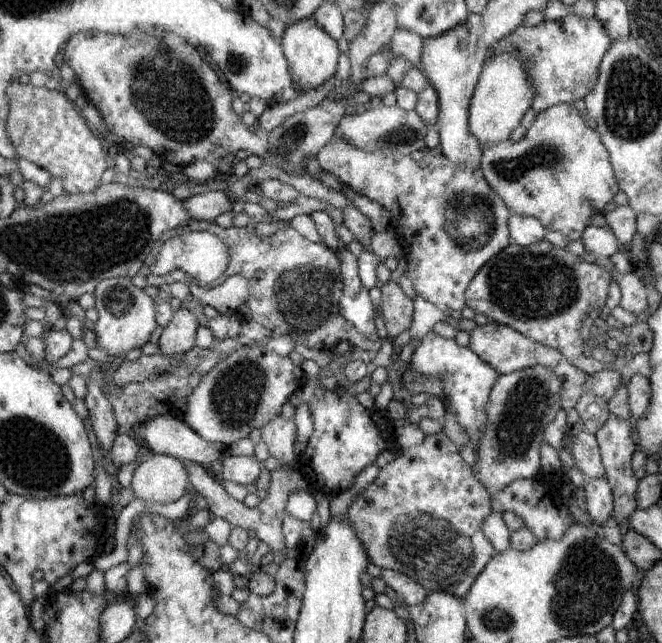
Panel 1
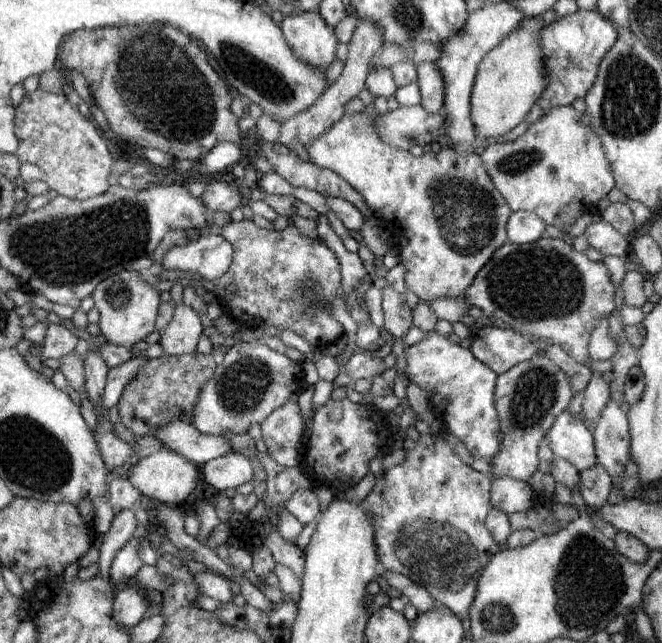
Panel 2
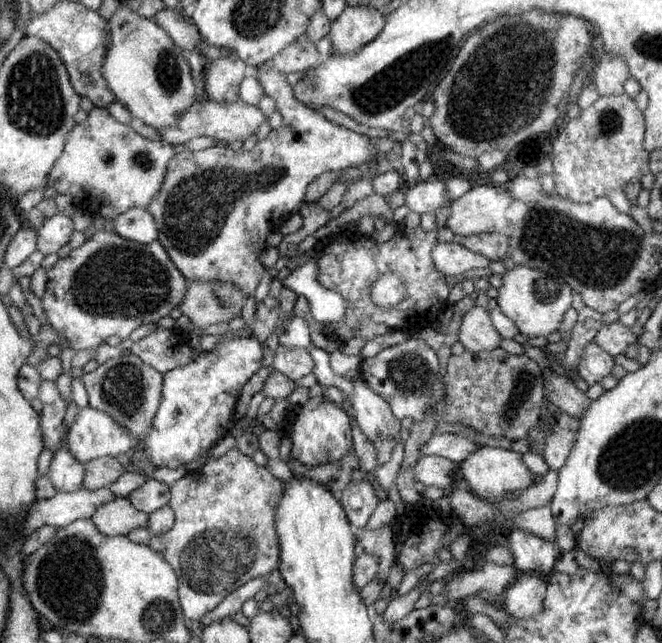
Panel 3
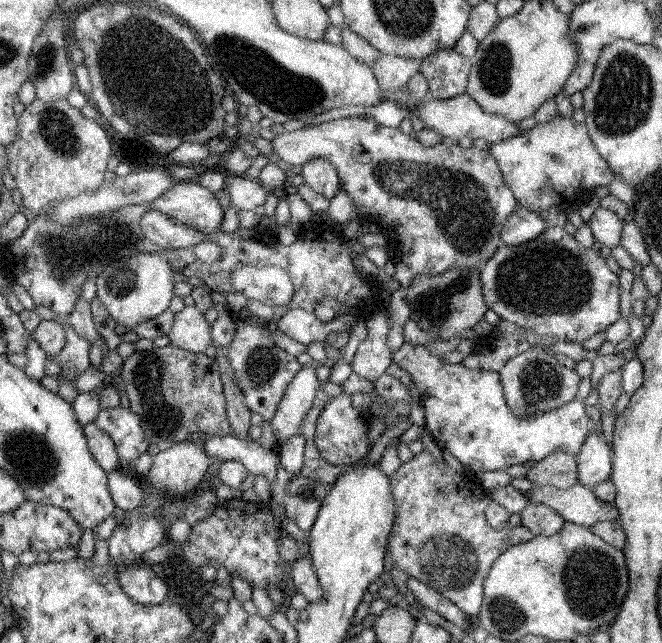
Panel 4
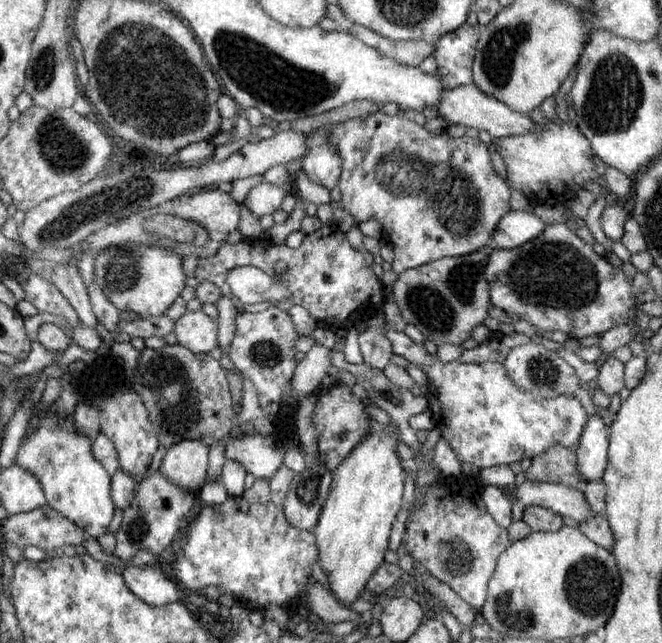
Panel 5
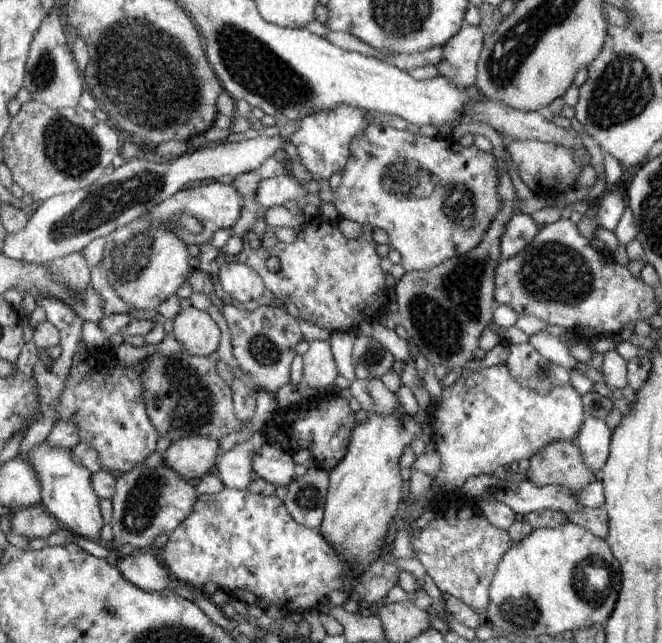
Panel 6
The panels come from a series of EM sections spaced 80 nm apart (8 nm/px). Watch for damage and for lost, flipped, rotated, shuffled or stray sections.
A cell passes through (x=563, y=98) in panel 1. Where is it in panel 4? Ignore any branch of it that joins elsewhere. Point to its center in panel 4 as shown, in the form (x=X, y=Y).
(x=595, y=24)

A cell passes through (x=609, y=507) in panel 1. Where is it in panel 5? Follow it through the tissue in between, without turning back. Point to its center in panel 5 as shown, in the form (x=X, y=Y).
(x=592, y=456)

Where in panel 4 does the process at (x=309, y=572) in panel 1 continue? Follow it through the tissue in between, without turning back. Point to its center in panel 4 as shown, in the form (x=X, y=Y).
(x=348, y=542)

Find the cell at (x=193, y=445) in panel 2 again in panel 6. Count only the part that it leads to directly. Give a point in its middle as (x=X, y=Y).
(x=274, y=465)

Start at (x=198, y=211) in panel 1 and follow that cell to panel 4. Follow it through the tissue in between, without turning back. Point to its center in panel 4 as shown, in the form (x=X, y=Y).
(x=244, y=193)

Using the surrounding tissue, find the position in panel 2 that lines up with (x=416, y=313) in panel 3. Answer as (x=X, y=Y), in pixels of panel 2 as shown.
(x=246, y=312)

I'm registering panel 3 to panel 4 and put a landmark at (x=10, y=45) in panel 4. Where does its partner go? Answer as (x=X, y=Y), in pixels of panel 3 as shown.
(x=649, y=42)

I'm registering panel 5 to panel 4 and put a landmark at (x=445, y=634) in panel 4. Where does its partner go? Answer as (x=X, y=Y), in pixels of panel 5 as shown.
(x=448, y=628)

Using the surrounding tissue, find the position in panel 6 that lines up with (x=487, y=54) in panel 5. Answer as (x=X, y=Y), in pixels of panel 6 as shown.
(x=487, y=63)

